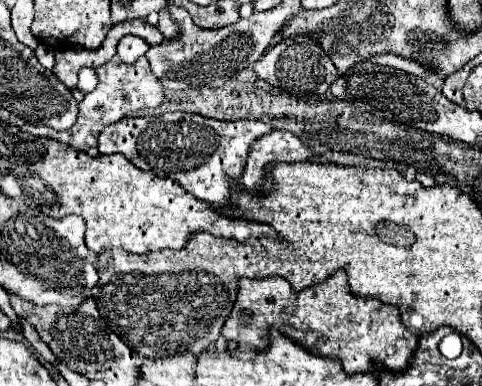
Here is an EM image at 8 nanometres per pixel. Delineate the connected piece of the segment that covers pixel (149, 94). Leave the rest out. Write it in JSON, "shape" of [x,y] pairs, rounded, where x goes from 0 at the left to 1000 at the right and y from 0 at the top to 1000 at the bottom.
{"shape":[[[237,145],[224,166],[199,176],[199,192],[203,192],[203,223],[191,238],[183,238],[174,249],[174,259],[166,264],[162,311],[145,337],[108,342],[95,326],[66,326],[66,321],[52,324],[54,337],[71,352],[95,352],[95,358],[108,358],[116,368],[145,373],[149,383],[158,383],[166,394],[183,394],[187,383],[203,378],[203,352],[220,326],[261,306],[270,290],[282,290],[295,280],[328,280],[340,264],[340,223],[315,192],[311,166],[299,145],[290,155],[282,155],[278,166],[257,166],[245,145]]]}

